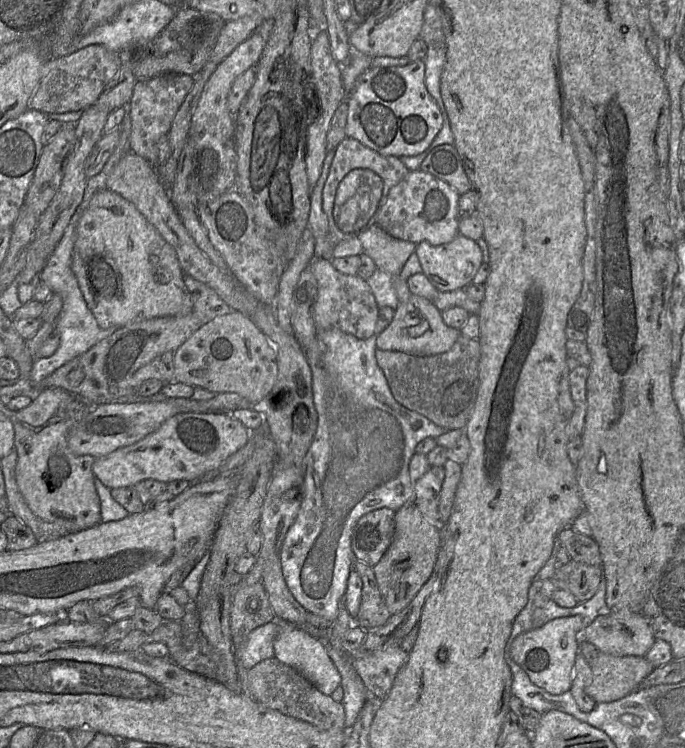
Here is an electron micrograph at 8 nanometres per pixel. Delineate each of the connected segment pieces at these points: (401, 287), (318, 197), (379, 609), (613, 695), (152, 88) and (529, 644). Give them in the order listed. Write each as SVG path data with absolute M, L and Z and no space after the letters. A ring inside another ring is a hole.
M376 223L360 233L358 239L363 252L372 258L376 267L392 276L399 303L406 301L412 293L400 273L416 244L392 237Z
M335 149L326 154L319 179L310 192L310 211L307 227L315 239L317 237L325 237L328 233L328 219L322 208L322 191L334 155Z
M353 556L352 569L362 580L361 604L356 616L359 626L370 630L385 624L391 614L380 593L373 568Z
M599 652L590 665L592 681L586 693L596 701L616 701L635 689L655 667L644 656L615 656Z
M163 74L148 80L137 81L130 99L130 151L151 164L165 163L170 156L167 134L172 121L194 86L195 77L185 74Z
M581 616L556 618L542 627L518 635L511 644L510 657L526 672L530 681L550 694L569 691L573 680L575 659L584 630Z

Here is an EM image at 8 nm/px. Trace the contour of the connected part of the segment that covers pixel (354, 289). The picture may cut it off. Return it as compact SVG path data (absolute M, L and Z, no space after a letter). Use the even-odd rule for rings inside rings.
M314 257L308 267L317 281L317 297L313 319L317 330L339 329L358 339L368 339L374 334L379 307L367 281L358 275L347 275L336 270L330 259Z

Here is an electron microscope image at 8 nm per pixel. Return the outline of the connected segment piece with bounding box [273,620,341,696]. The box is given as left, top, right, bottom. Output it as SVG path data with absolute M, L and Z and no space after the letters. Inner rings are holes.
M277 621L280 630L273 643L274 657L303 675L320 692L331 696L341 683L341 675L330 658L325 645L299 627L289 622Z

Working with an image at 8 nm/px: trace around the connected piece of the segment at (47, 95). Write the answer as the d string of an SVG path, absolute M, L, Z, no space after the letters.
M89 45L70 54L47 61L29 108L46 114L86 110L93 106L121 68L117 53L102 45Z

